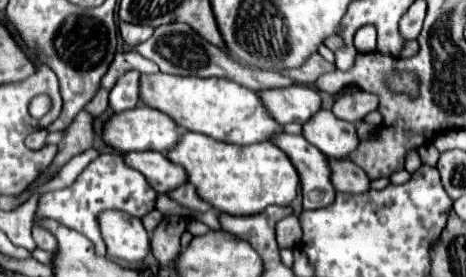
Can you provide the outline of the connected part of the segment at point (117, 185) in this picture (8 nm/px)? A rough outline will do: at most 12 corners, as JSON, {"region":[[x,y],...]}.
{"region":[[100,154],[72,186],[38,198],[32,236],[50,254],[42,220],[84,234],[106,256],[98,214],[144,218],[156,190],[120,154]]}

